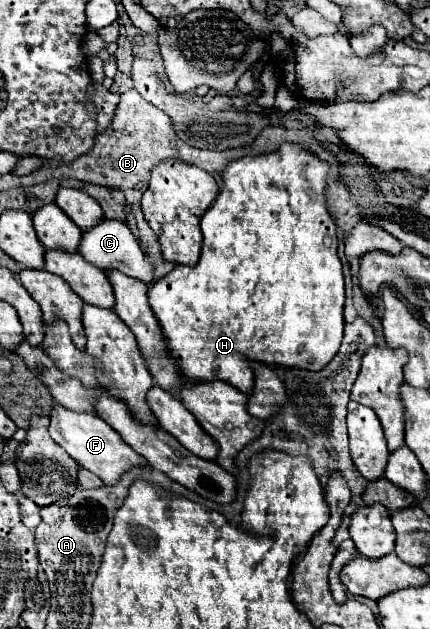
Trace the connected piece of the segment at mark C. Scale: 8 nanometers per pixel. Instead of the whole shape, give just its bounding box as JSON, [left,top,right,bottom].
[78,218,154,282]

